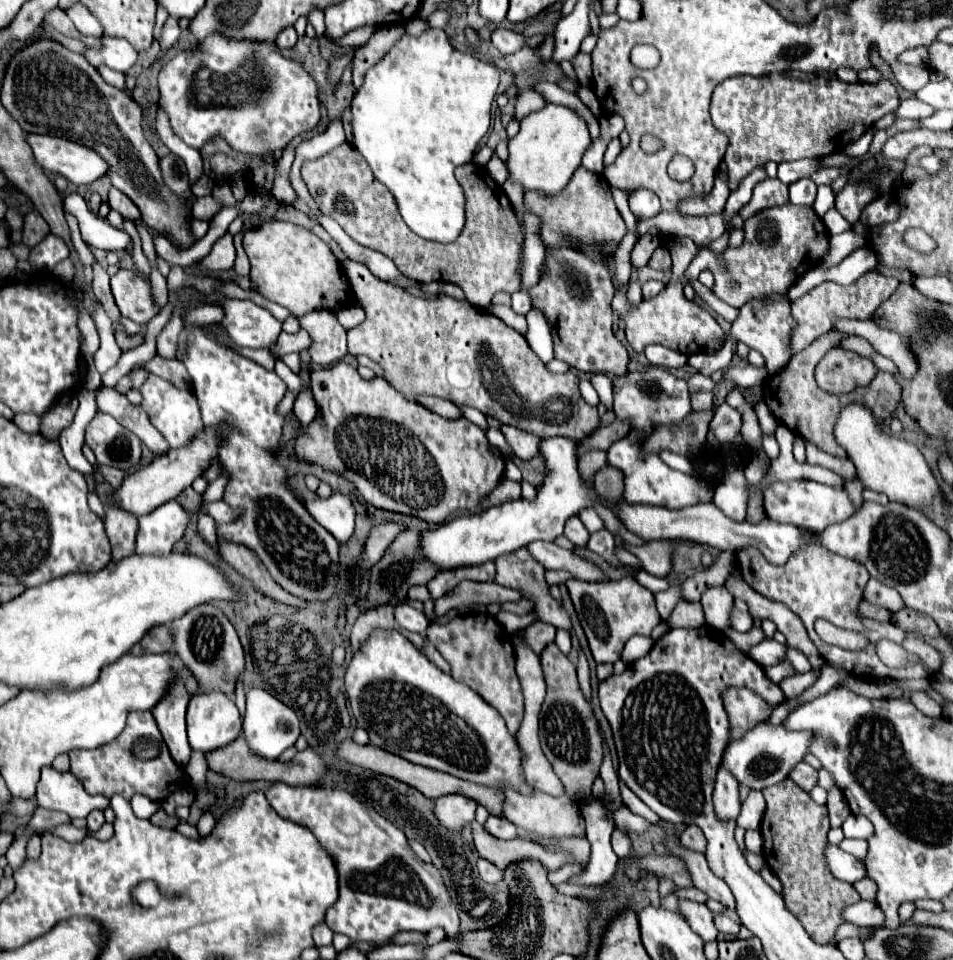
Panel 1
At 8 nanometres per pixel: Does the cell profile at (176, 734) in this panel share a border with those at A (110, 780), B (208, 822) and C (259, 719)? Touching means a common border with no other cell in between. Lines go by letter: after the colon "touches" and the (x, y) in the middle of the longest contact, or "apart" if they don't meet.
A: touches (165, 741)
B: apart
C: apart

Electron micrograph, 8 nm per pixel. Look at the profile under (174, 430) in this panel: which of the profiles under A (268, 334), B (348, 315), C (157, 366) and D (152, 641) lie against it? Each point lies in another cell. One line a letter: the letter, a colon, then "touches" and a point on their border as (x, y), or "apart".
A: apart
B: apart
C: touches (168, 380)
D: apart

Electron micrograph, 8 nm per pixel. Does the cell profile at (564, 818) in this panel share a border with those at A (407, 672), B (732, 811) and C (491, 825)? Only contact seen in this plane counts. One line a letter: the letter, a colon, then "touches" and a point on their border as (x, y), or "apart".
A: touches (517, 790)
B: apart
C: touches (513, 823)

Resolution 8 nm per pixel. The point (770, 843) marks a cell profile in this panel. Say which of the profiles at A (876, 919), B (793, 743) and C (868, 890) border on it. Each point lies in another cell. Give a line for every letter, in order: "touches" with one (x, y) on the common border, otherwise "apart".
A: touches (846, 907)
B: touches (775, 783)
C: touches (856, 891)

